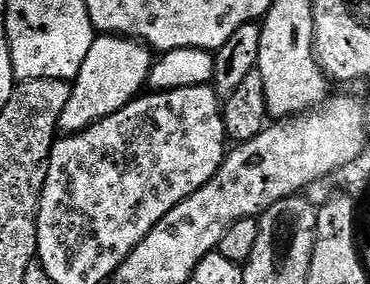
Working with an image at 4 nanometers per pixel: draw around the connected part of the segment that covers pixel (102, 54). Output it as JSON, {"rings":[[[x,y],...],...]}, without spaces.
{"rings":[[[97,34],[90,45],[90,53],[86,53],[86,61],[82,61],[82,69],[78,69],[76,78],[72,83],[70,102],[66,109],[62,109],[59,130],[64,135],[77,135],[79,131],[85,131],[90,125],[97,123],[99,119],[110,117],[118,113],[127,103],[131,103],[148,87],[148,78],[154,62],[154,55],[139,39],[127,39],[125,35]]]}

